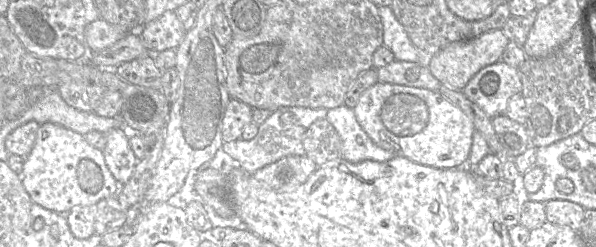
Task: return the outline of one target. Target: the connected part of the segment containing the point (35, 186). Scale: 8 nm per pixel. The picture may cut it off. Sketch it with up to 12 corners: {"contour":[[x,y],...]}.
{"contour":[[40,124],[18,175],[61,214],[122,189],[103,150]]}

